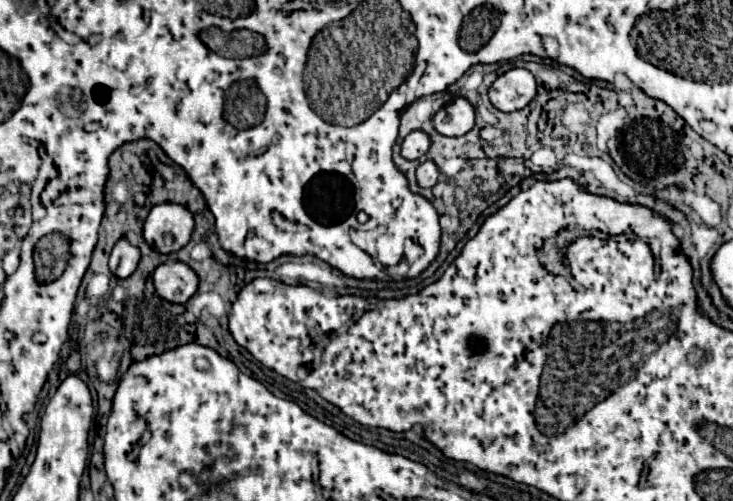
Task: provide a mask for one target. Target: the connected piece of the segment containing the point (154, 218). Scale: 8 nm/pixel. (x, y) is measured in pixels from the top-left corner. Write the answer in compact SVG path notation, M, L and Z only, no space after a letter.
M178 204L154 206L144 224L144 240L160 254L172 254L190 240L194 218Z

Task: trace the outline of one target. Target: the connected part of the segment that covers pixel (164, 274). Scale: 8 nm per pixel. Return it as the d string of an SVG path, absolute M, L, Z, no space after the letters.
M166 262L154 270L156 294L172 304L186 304L198 288L198 276L182 262Z

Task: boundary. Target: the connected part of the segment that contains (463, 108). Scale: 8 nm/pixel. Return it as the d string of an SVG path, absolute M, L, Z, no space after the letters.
M454 98L450 104L440 108L432 118L434 128L442 136L464 136L474 126L474 108L466 98Z

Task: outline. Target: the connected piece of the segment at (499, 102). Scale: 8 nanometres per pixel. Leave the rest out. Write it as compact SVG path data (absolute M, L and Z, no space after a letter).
M512 68L500 78L494 80L494 84L488 90L488 98L494 108L500 112L516 112L530 104L530 100L536 96L536 80L534 76L524 68Z

